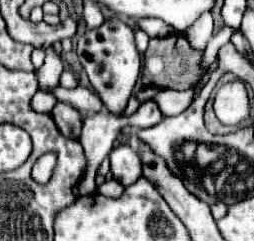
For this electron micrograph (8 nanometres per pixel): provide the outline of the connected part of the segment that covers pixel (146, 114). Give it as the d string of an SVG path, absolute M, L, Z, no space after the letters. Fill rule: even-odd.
M153 101L141 103L141 107L139 107L133 115L127 117L129 125L133 125L133 127L137 127L137 129L147 129L147 127L151 127L151 125L157 125L161 119L163 119L163 115L161 115L159 107L157 107Z

